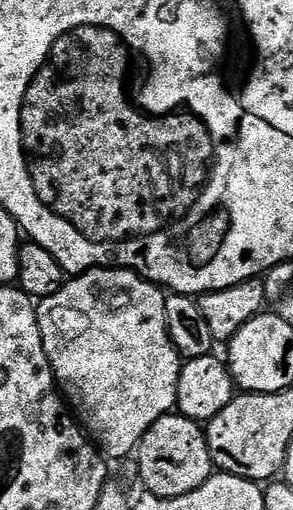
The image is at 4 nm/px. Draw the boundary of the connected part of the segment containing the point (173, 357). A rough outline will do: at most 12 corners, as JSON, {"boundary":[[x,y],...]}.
{"boundary":[[93,268],[37,305],[44,354],[111,461],[178,403],[167,293]]}

